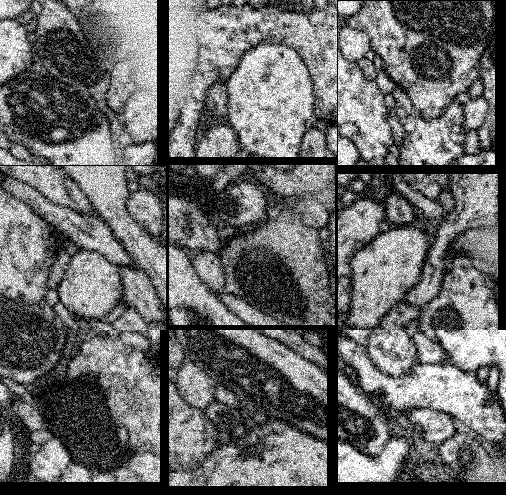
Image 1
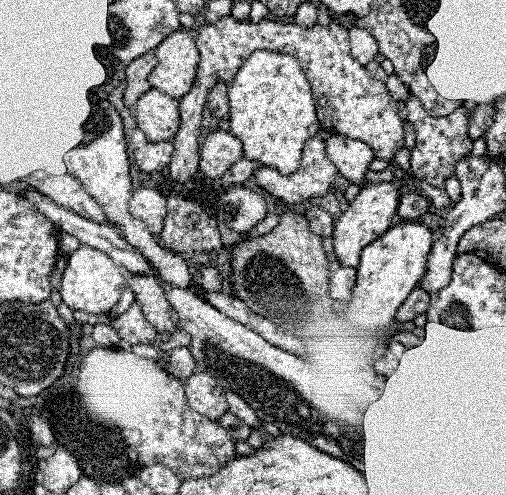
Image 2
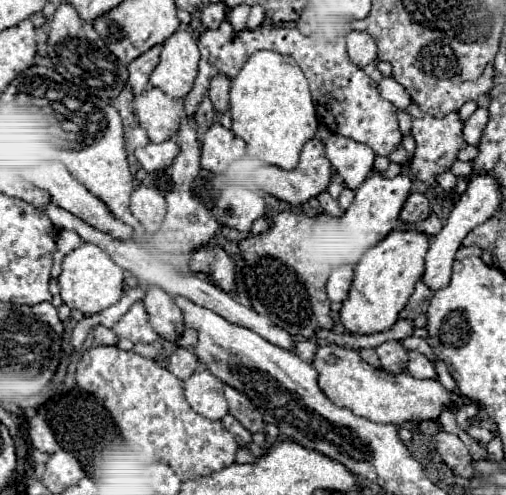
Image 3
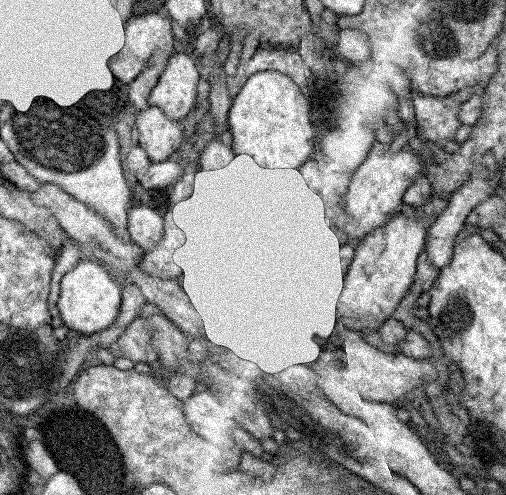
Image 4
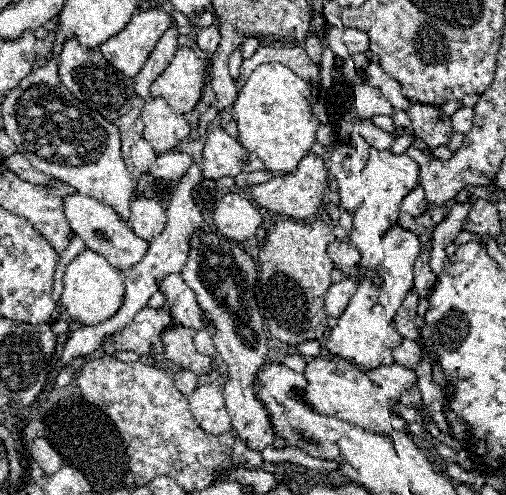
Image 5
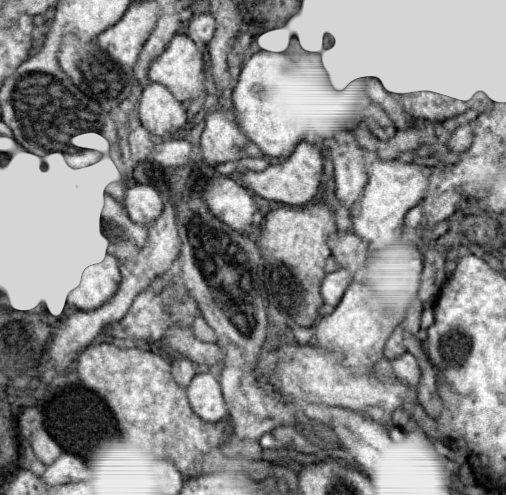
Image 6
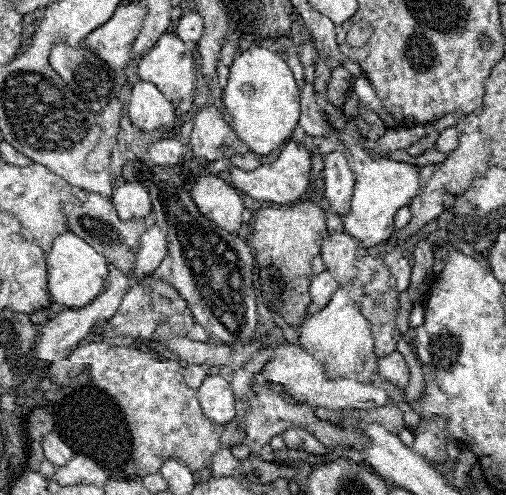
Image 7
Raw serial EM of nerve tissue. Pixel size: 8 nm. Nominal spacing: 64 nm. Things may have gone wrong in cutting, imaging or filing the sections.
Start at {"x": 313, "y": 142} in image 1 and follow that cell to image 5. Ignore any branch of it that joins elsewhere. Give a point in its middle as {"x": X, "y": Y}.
{"x": 300, "y": 194}

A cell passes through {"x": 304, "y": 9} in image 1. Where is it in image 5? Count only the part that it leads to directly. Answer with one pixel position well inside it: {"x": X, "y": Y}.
{"x": 313, "y": 46}

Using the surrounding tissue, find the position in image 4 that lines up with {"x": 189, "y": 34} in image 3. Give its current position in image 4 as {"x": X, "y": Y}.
{"x": 188, "y": 54}

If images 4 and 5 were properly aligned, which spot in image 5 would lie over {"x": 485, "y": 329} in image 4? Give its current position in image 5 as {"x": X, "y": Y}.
{"x": 481, "y": 336}

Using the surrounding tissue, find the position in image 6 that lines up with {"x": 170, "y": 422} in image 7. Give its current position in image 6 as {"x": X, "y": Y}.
{"x": 159, "y": 421}

